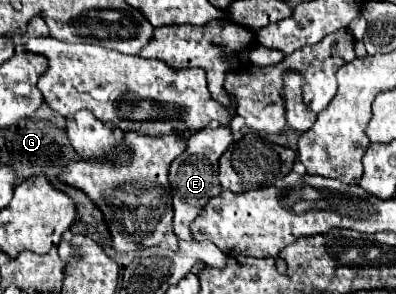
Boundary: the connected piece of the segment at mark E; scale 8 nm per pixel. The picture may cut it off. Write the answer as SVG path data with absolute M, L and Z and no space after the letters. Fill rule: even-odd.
M228 126L206 128L198 134L192 134L186 142L186 150L170 164L168 180L172 190L172 204L174 204L174 234L180 240L194 240L190 224L196 216L202 214L204 206L222 194L222 186L218 180L218 160L232 144L232 130Z

